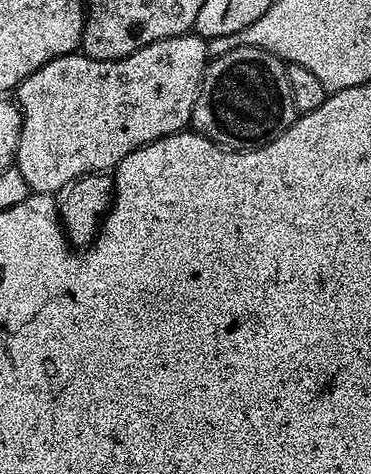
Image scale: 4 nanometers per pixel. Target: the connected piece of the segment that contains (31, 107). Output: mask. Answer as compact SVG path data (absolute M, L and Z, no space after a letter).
M187 34L184 36L173 36L164 38L160 42L152 42L132 54L128 54L119 60L93 60L81 54L71 54L61 56L28 74L24 82L16 89L16 103L22 110L22 133L18 143L18 154L16 166L24 178L27 189L31 193L44 192L47 194L57 194L61 188L68 186L74 180L79 180L82 176L89 176L92 172L103 171L102 164L117 165L121 157L132 154L134 148L139 148L145 144L150 144L154 140L159 140L165 136L171 136L174 132L181 132L190 124L190 115L194 109L194 100L198 97L198 88L202 84L202 75L208 63L208 53L206 51L206 41L197 34Z

